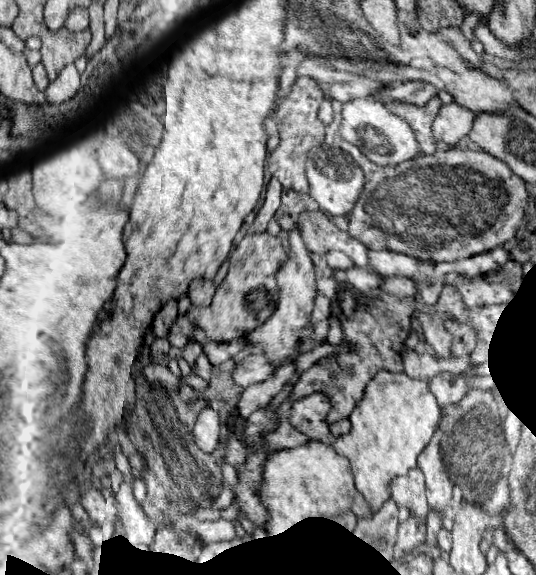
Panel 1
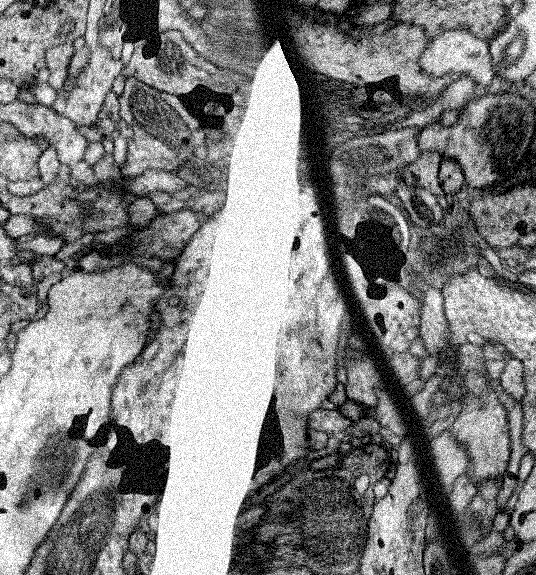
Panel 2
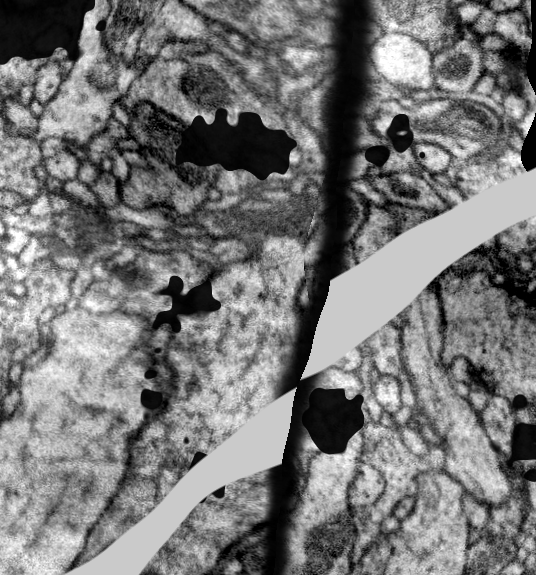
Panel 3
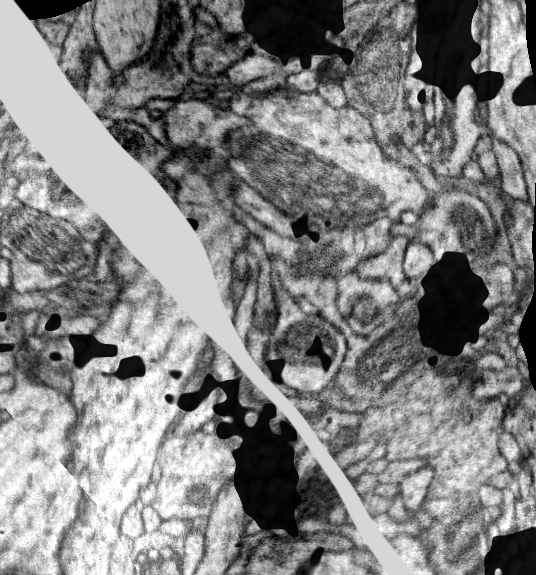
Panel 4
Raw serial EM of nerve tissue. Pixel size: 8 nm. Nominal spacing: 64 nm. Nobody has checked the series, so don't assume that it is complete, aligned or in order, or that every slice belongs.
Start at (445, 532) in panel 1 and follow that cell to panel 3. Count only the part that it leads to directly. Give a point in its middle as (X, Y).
(514, 570)

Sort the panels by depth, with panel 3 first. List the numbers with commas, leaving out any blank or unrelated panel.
3, 2, 4, 1

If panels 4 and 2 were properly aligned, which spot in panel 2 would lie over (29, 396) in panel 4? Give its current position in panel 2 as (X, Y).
(124, 271)

